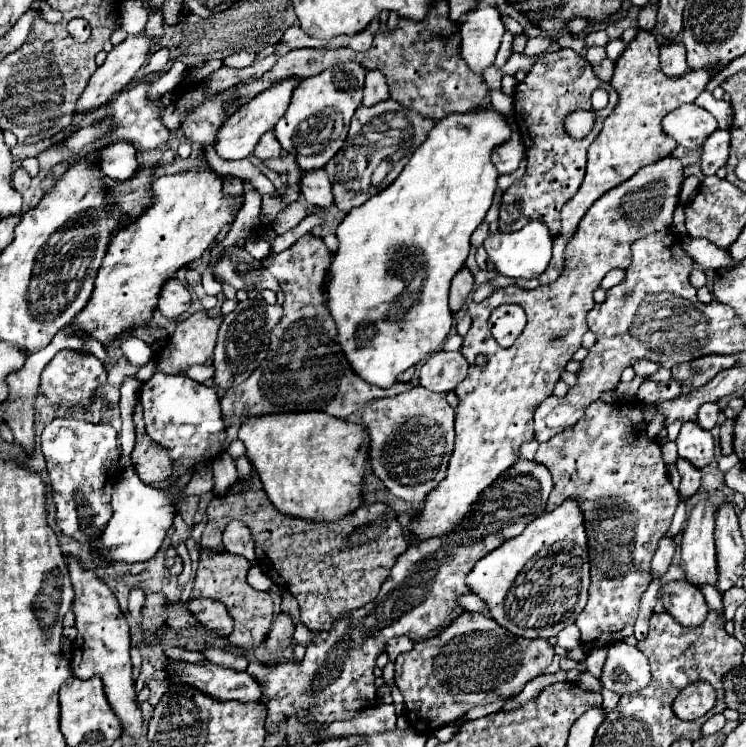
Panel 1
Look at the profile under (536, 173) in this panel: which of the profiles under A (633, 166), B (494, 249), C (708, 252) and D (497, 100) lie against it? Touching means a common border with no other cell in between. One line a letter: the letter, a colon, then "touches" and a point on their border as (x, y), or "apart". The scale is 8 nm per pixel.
A: touches (586, 159)
B: touches (528, 223)
C: apart
D: touches (513, 107)

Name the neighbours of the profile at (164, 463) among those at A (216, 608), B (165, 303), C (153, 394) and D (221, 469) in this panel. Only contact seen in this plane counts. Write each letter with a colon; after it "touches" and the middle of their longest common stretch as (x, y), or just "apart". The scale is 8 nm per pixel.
A: apart
B: apart
C: touches (150, 437)
D: apart

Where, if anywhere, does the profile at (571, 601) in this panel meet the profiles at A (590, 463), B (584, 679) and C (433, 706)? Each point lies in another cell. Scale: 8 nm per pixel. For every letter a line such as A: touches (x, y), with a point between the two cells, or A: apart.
A: touches (589, 572)
B: apart
C: touches (514, 633)

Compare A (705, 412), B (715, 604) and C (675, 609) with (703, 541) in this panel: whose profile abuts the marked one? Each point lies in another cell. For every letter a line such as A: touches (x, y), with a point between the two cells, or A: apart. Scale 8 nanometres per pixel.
A: apart
B: touches (709, 585)
C: touches (691, 583)

